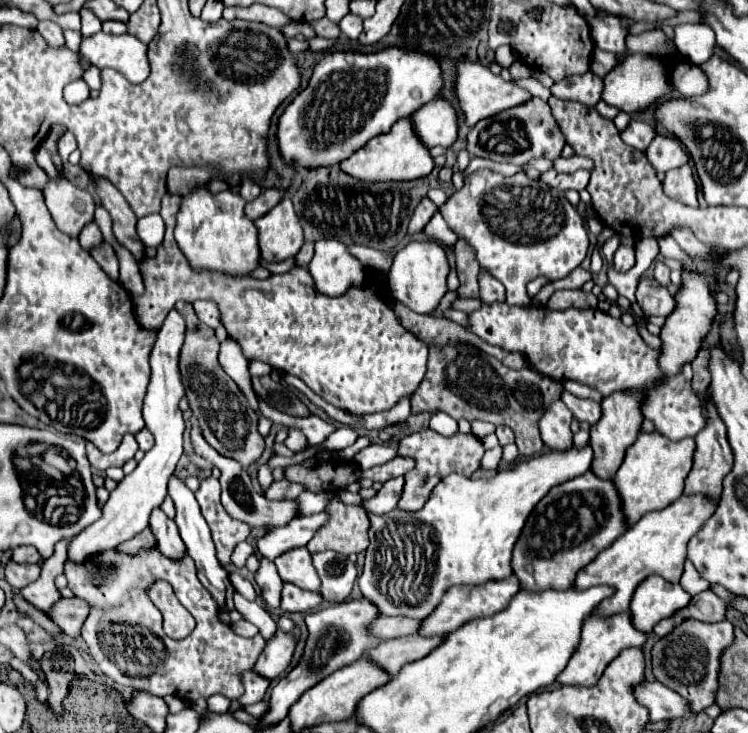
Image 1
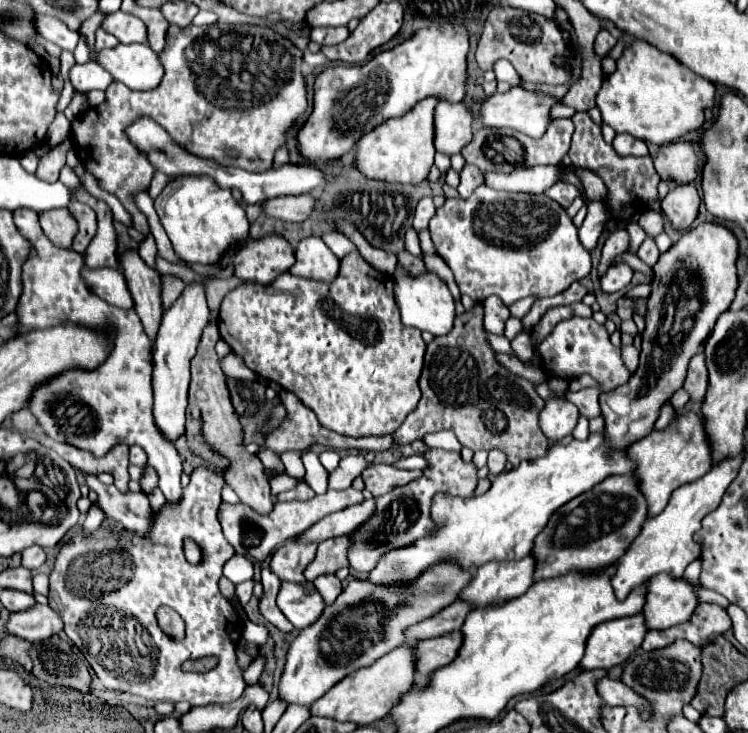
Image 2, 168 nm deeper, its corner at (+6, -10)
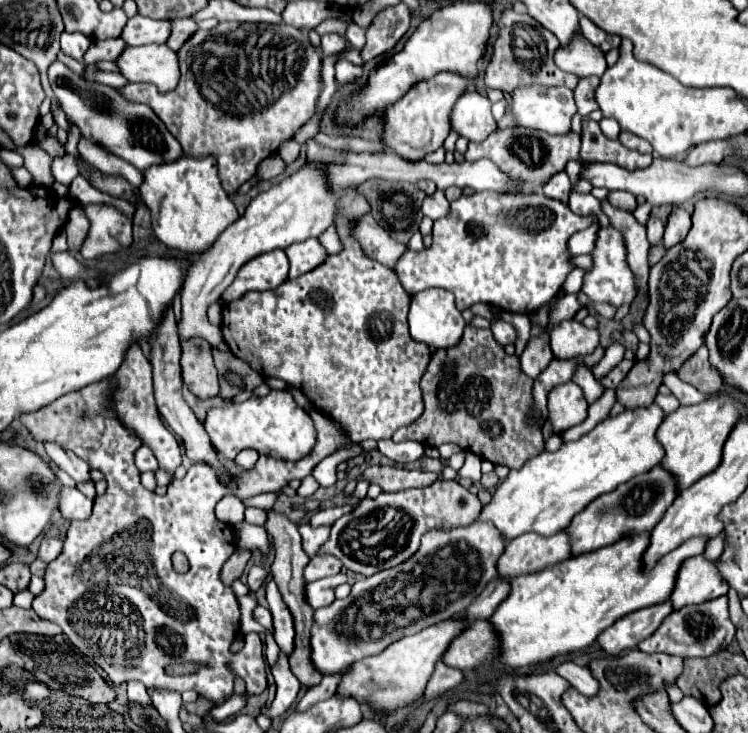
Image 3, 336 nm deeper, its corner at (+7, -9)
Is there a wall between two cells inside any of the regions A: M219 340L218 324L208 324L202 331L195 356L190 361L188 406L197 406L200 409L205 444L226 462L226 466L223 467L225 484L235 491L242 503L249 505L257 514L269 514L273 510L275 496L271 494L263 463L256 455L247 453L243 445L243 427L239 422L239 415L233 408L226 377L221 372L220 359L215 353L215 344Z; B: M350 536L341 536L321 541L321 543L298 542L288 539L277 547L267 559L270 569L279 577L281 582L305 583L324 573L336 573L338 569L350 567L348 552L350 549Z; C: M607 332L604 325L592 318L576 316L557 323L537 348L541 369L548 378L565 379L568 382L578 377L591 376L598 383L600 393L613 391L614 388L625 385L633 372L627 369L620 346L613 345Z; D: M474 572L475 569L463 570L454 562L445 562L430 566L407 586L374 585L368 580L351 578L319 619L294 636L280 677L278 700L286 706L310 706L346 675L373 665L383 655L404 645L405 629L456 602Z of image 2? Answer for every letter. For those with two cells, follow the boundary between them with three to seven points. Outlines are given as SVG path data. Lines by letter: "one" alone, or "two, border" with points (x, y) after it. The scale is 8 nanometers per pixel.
A: one
B: two, border (318, 543), (311, 561), (303, 572), (306, 580)
C: one
D: one

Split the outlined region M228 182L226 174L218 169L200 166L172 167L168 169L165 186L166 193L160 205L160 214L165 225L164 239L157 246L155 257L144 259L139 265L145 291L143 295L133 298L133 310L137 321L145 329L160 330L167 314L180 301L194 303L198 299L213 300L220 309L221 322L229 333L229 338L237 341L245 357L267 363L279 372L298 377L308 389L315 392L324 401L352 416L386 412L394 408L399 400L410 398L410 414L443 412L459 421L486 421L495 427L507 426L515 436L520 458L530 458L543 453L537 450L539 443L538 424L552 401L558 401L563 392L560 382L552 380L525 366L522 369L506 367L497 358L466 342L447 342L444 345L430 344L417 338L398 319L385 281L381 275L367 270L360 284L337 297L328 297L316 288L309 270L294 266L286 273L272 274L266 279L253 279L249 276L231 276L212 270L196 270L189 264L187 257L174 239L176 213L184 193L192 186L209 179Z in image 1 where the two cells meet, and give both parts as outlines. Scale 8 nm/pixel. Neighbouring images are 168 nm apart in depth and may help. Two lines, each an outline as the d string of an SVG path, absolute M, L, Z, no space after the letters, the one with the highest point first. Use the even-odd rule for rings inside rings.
M200 166L172 167L168 169L165 186L166 193L160 205L160 214L165 225L164 239L157 246L155 257L144 259L139 265L145 291L133 298L133 310L137 321L145 329L160 330L167 314L180 301L194 303L198 299L213 300L220 309L221 322L229 333L229 338L237 341L245 357L267 363L279 372L298 377L308 389L324 401L352 416L386 412L394 408L399 400L411 398L421 385L428 361L428 343L417 338L398 319L385 281L381 275L367 270L360 284L337 297L328 297L316 288L309 270L294 266L286 273L272 274L266 279L253 279L249 276L231 276L212 270L196 270L174 239L176 213L184 193L192 186L209 179L228 182L226 174L218 169Z
M447 342L444 345L430 344L428 346L428 361L426 363L424 379L421 385L419 385L418 389L416 389L415 394L410 398L410 414L422 414L425 413L425 411L432 414L435 412L443 412L447 413L447 415L450 415L450 417L453 417L453 419L456 419L457 421L459 421L459 419L466 419L467 421L472 422L475 421L475 419L478 419L479 421L492 423L495 427L507 426L508 428L512 429L512 432L515 436L517 448L519 448L518 452L520 458L530 458L532 456L538 456L538 454L542 454L543 449L537 450L537 445L525 445L525 443L538 443L538 446L540 447L538 430L539 420L541 419L542 413L545 413L545 411L549 409L551 402L559 400L563 390L563 386L560 382L546 377L546 375L539 373L539 371L537 371L537 369L533 369L533 367L525 366L522 369L511 369L510 367L506 367L503 362L498 361L497 358L488 355L488 353L485 353L485 351L478 349L476 346L467 344L466 342Z

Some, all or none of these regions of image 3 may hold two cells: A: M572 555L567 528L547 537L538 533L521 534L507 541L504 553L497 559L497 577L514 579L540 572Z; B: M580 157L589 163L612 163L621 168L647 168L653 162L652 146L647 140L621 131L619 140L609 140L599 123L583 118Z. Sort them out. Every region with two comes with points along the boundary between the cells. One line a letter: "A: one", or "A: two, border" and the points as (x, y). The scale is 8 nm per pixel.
A: one
B: two, border (618, 141), (625, 147), (651, 155)

